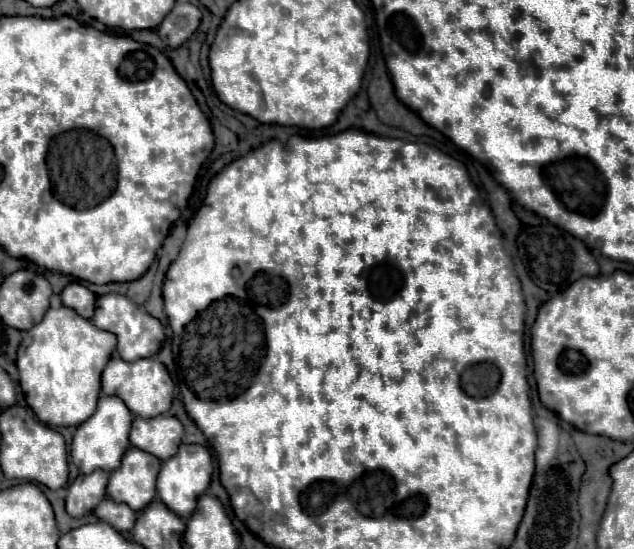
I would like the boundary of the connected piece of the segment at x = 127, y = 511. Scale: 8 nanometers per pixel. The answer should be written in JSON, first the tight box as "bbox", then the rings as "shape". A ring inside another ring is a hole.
{"bbox":[94,499,136,531],"shape":[[[112,499],[100,501],[100,505],[94,509],[94,515],[118,531],[130,531],[136,521],[136,513],[130,507],[124,507],[124,503],[112,503]]]}

